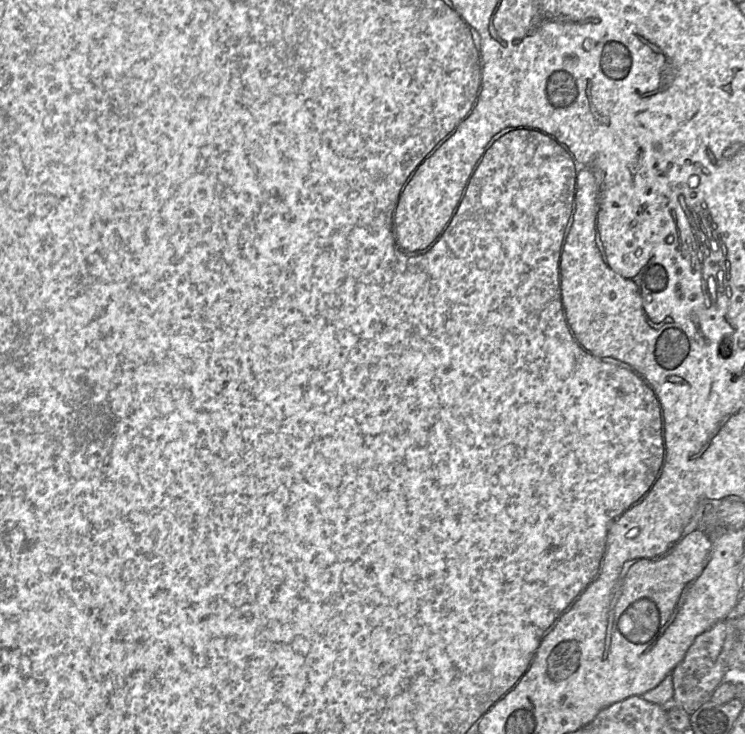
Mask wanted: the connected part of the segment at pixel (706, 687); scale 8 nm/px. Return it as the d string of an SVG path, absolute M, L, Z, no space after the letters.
M728 619L717 622L698 635L687 650L683 660L671 672L673 678L673 705L691 715L701 705L710 701L712 693L724 681L727 668L721 662L721 652L728 630Z

